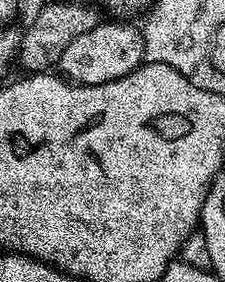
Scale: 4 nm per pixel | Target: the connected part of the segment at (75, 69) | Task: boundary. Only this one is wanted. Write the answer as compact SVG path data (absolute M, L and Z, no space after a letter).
M101 22L73 41L63 52L58 63L60 73L74 85L96 86L109 83L127 75L144 61L144 38L142 31L129 22Z

